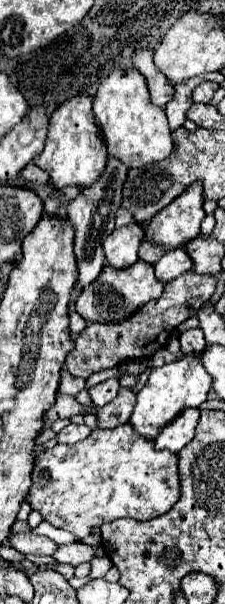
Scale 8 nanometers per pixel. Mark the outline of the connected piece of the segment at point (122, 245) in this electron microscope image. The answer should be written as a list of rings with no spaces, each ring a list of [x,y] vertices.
[[[138,223],[114,229],[114,233],[104,241],[106,263],[114,269],[126,269],[138,261],[138,245],[144,239],[144,231]]]

